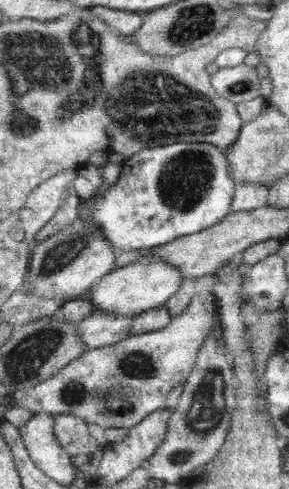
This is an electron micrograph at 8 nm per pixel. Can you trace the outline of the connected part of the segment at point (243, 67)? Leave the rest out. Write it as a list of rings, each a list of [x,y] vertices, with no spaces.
[[[242,63],[235,67],[219,69],[212,76],[212,87],[220,97],[232,100],[238,105],[260,96],[261,81],[256,67]]]

